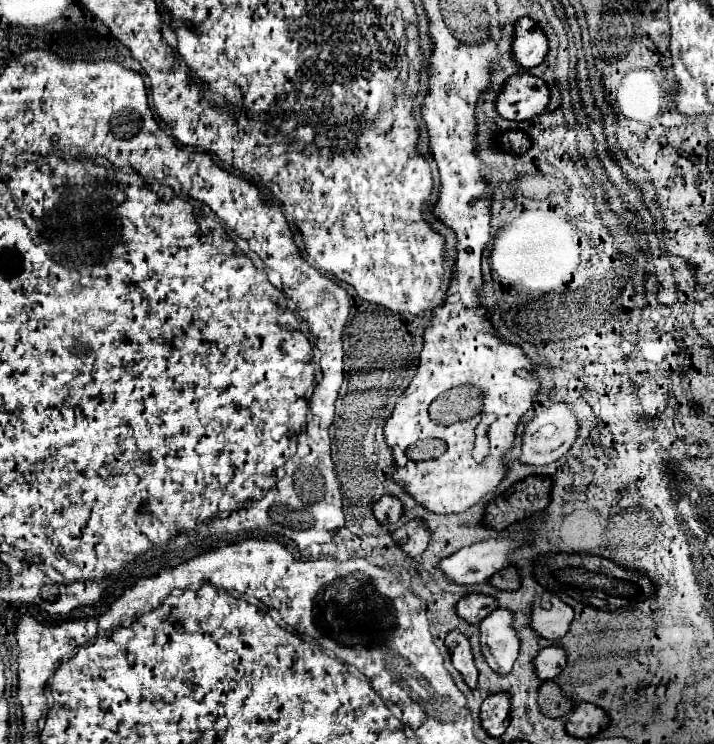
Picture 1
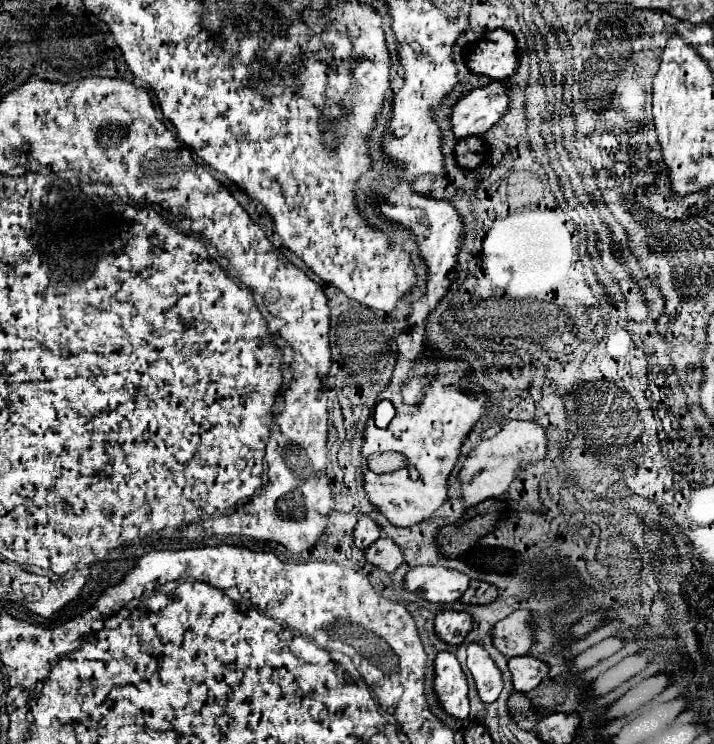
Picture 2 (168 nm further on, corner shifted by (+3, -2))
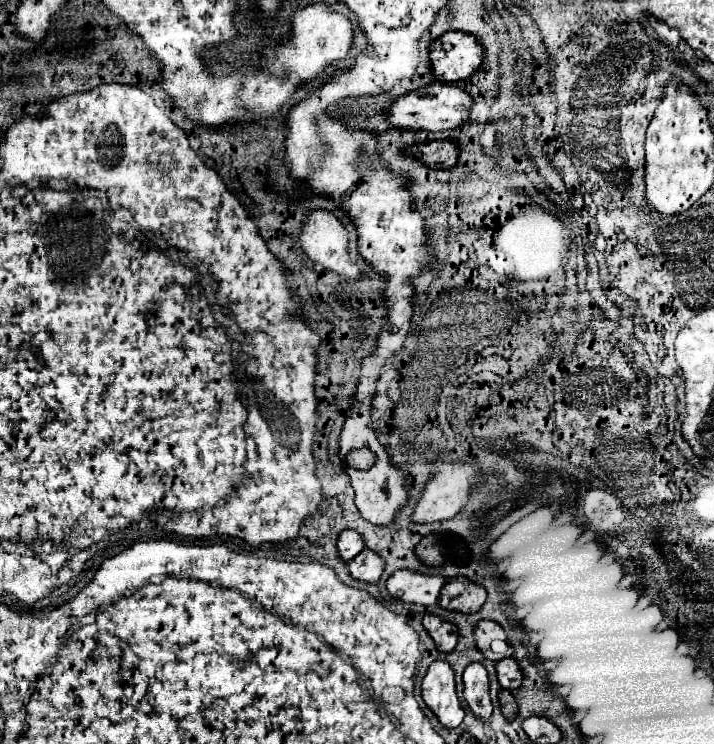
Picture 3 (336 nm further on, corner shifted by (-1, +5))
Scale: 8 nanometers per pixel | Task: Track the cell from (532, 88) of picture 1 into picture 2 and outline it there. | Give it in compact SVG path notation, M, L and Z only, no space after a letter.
M491 81L487 87L473 89L453 109L453 133L457 137L483 135L509 111L509 105L511 85L507 81Z

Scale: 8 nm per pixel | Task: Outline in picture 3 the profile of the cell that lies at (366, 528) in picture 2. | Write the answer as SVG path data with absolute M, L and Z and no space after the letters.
M343 530L337 538L337 554L343 562L353 560L363 548L365 544L361 544L361 536L357 536L357 532L353 530Z

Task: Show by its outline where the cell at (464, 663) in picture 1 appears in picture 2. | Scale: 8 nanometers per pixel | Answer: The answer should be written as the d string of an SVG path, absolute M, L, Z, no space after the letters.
M441 651L435 659L435 693L445 711L457 719L467 719L469 697L467 677L451 651Z

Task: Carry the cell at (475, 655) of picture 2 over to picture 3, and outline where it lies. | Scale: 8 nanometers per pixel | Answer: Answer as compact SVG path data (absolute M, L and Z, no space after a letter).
M469 664L463 672L463 698L469 710L483 722L491 716L491 698L489 698L489 678L487 670L481 664Z

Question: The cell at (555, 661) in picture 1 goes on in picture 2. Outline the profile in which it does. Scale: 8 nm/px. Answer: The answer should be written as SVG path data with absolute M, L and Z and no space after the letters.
M531 655L511 657L509 669L513 675L513 687L515 687L515 691L521 691L521 693L535 689L549 673L549 665L541 659L531 657Z

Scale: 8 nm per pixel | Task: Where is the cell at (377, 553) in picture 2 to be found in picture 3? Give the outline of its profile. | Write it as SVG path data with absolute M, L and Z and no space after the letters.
M367 548L359 552L357 558L353 558L347 566L347 572L351 578L361 580L361 582L369 582L369 584L377 584L381 572L383 572L383 564L381 558L375 556L375 552L369 552Z

